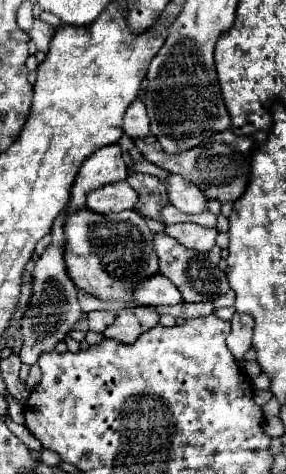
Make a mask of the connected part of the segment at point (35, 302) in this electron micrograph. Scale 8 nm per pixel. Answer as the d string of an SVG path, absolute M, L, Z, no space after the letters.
M59 217L53 225L53 241L47 247L47 251L39 257L35 269L33 269L33 297L31 297L31 309L27 309L25 317L21 319L21 331L23 331L23 347L19 351L21 363L35 365L37 357L43 351L53 351L59 341L65 339L65 335L73 329L73 325L83 317L83 311L77 303L77 289L71 283L65 263L63 263L63 217Z

